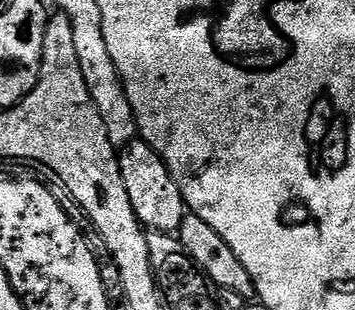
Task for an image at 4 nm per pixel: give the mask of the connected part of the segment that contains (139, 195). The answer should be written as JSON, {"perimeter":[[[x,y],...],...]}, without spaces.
{"perimeter":[[[135,138],[131,144],[121,149],[118,157],[120,174],[124,178],[124,190],[128,190],[128,202],[136,210],[136,218],[143,228],[151,232],[177,233],[184,222],[188,209],[172,174],[166,169],[166,163],[148,146],[145,140]]]}

